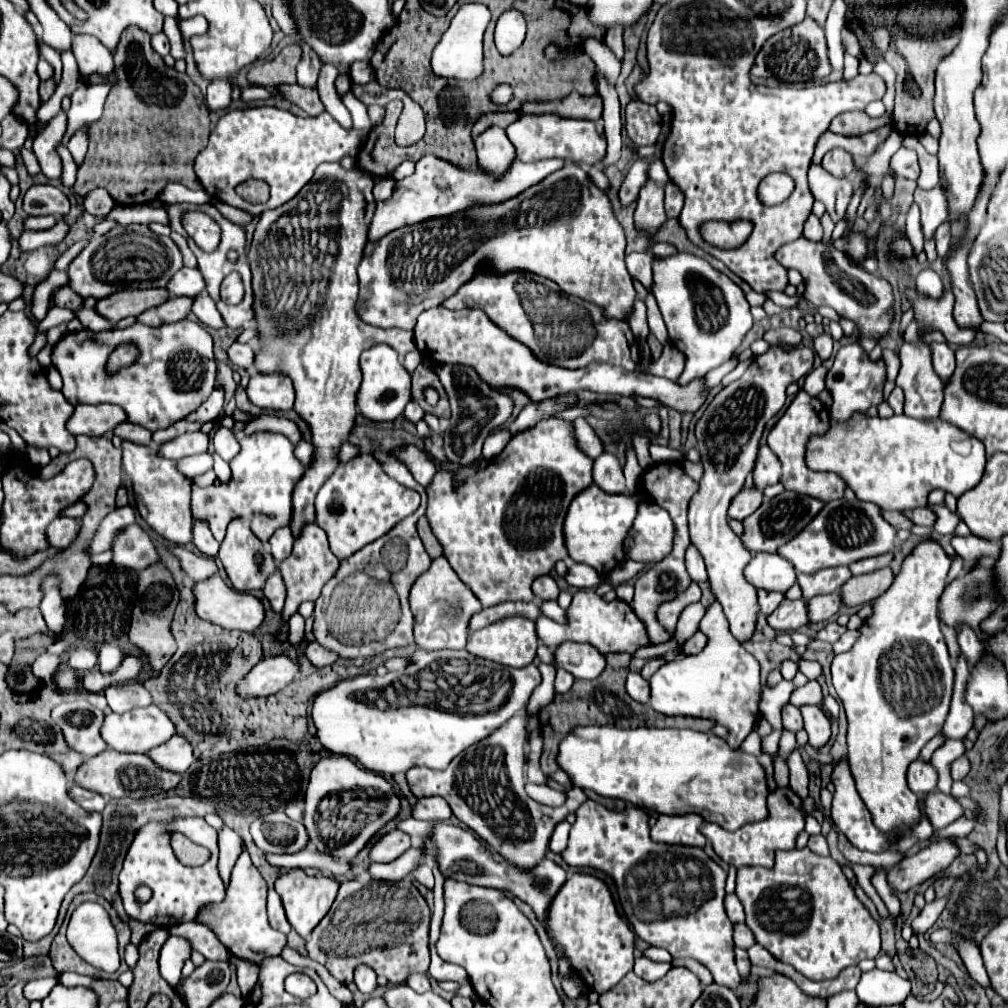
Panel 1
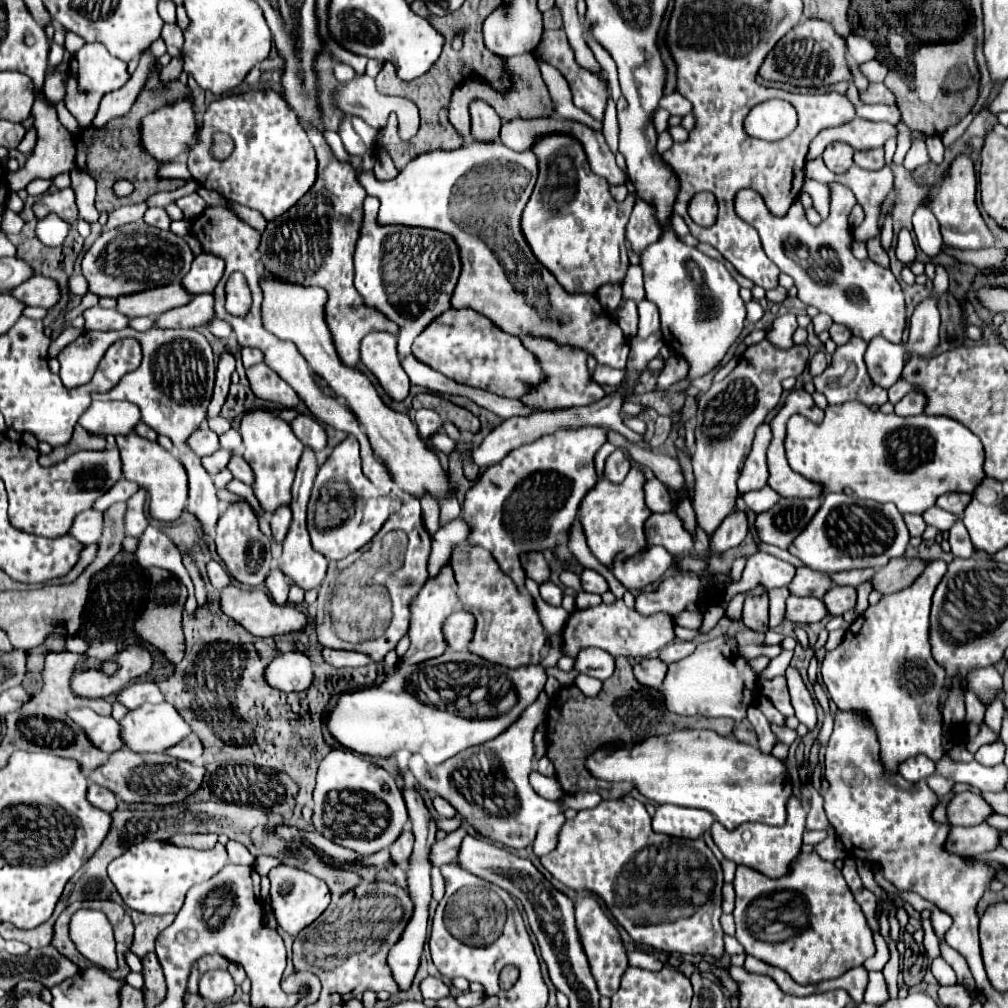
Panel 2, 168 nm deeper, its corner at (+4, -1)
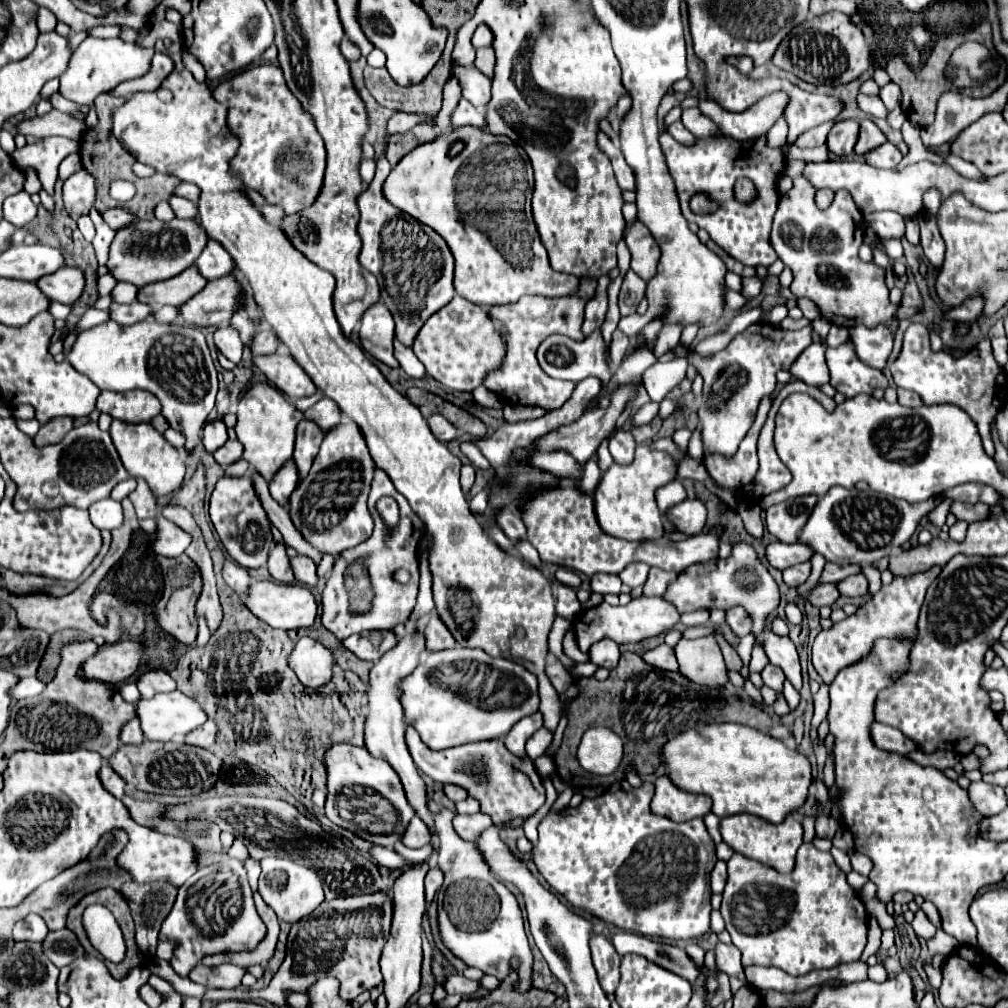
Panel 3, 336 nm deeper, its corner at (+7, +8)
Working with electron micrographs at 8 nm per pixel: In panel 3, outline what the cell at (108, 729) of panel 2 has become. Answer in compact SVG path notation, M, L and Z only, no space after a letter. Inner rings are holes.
M131 719L131 721L123 727L121 739L123 739L123 743L131 743L131 745L141 745L141 743L143 743L145 737L143 737L143 731L141 731L141 725L139 725L137 719Z

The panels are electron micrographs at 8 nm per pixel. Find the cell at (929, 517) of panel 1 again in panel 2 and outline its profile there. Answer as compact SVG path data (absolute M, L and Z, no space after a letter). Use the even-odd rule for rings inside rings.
M932 506L928 512L922 514L922 518L924 518L924 522L926 522L928 526L934 526L934 528L938 528L938 530L948 530L958 516L946 512L946 510L940 510L938 506Z

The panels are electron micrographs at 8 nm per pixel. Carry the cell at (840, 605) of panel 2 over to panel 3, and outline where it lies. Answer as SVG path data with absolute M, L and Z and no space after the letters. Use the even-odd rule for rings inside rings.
M857 573L857 575L851 575L847 579L843 579L841 583L837 583L839 591L843 597L859 597L859 595L867 595L867 577L863 573Z

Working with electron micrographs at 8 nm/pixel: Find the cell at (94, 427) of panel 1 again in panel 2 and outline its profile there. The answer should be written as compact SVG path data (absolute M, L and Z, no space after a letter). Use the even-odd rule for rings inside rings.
M94 402L78 420L84 430L98 436L130 434L138 422L140 410L130 402Z

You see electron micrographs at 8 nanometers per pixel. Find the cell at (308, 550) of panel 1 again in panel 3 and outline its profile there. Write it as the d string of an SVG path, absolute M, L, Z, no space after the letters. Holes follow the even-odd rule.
M303 419L297 425L297 441L295 441L293 459L299 469L299 479L303 479L309 473L311 463L313 463L315 455L319 453L319 445L323 441L323 435L325 435L323 429L309 419Z

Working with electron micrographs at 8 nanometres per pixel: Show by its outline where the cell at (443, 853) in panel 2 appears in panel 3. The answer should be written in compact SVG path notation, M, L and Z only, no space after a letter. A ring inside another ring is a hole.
M475 813L475 815L455 815L453 819L453 827L459 833L459 837L463 837L465 841L475 841L479 837L479 833L487 827L491 827L493 821L489 815L485 813Z

